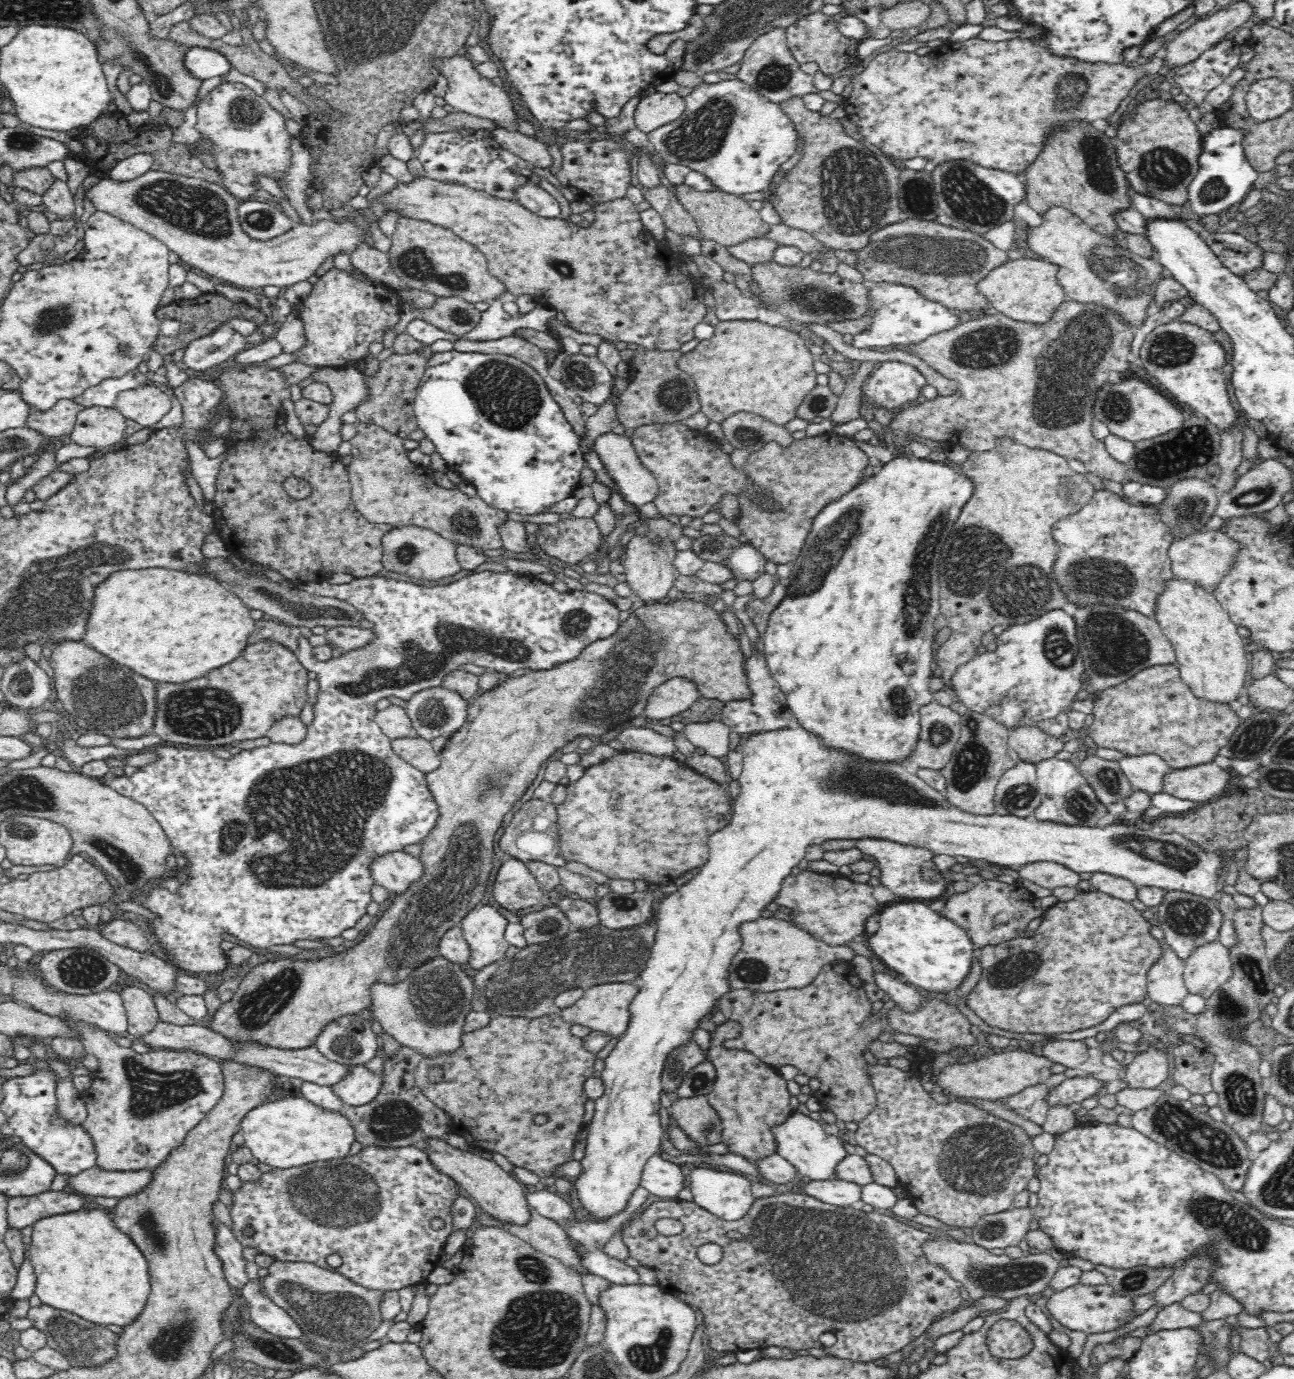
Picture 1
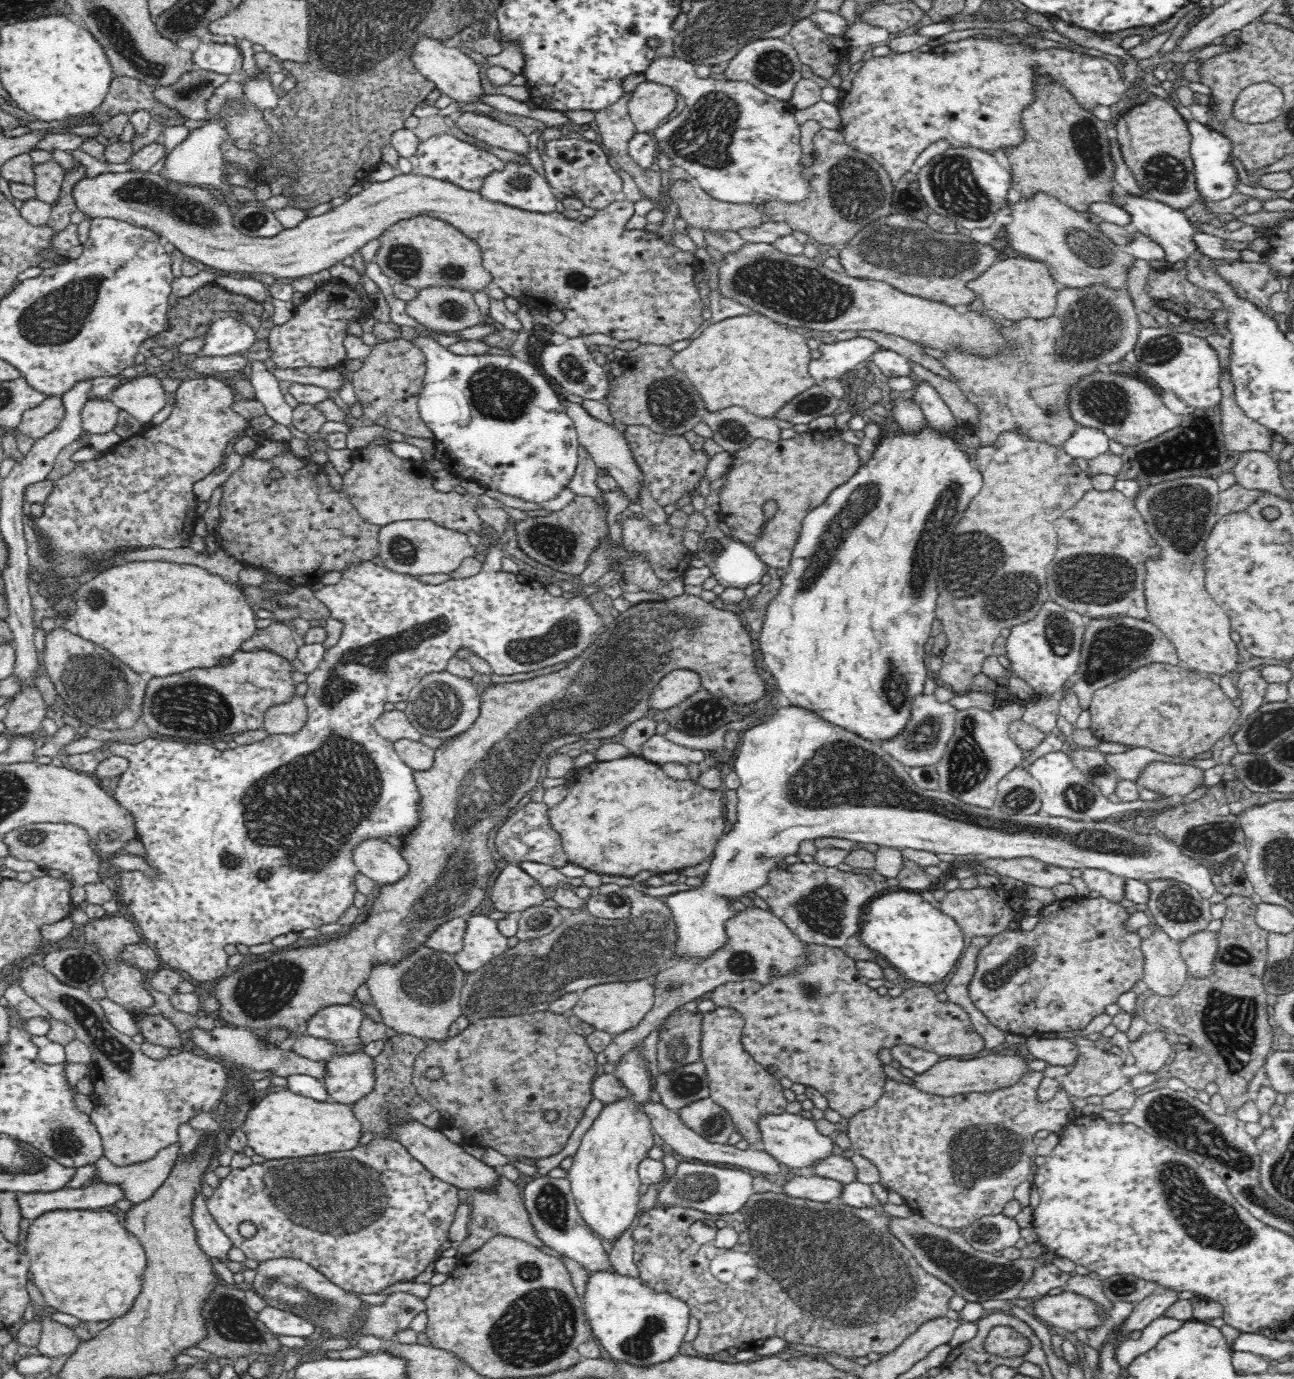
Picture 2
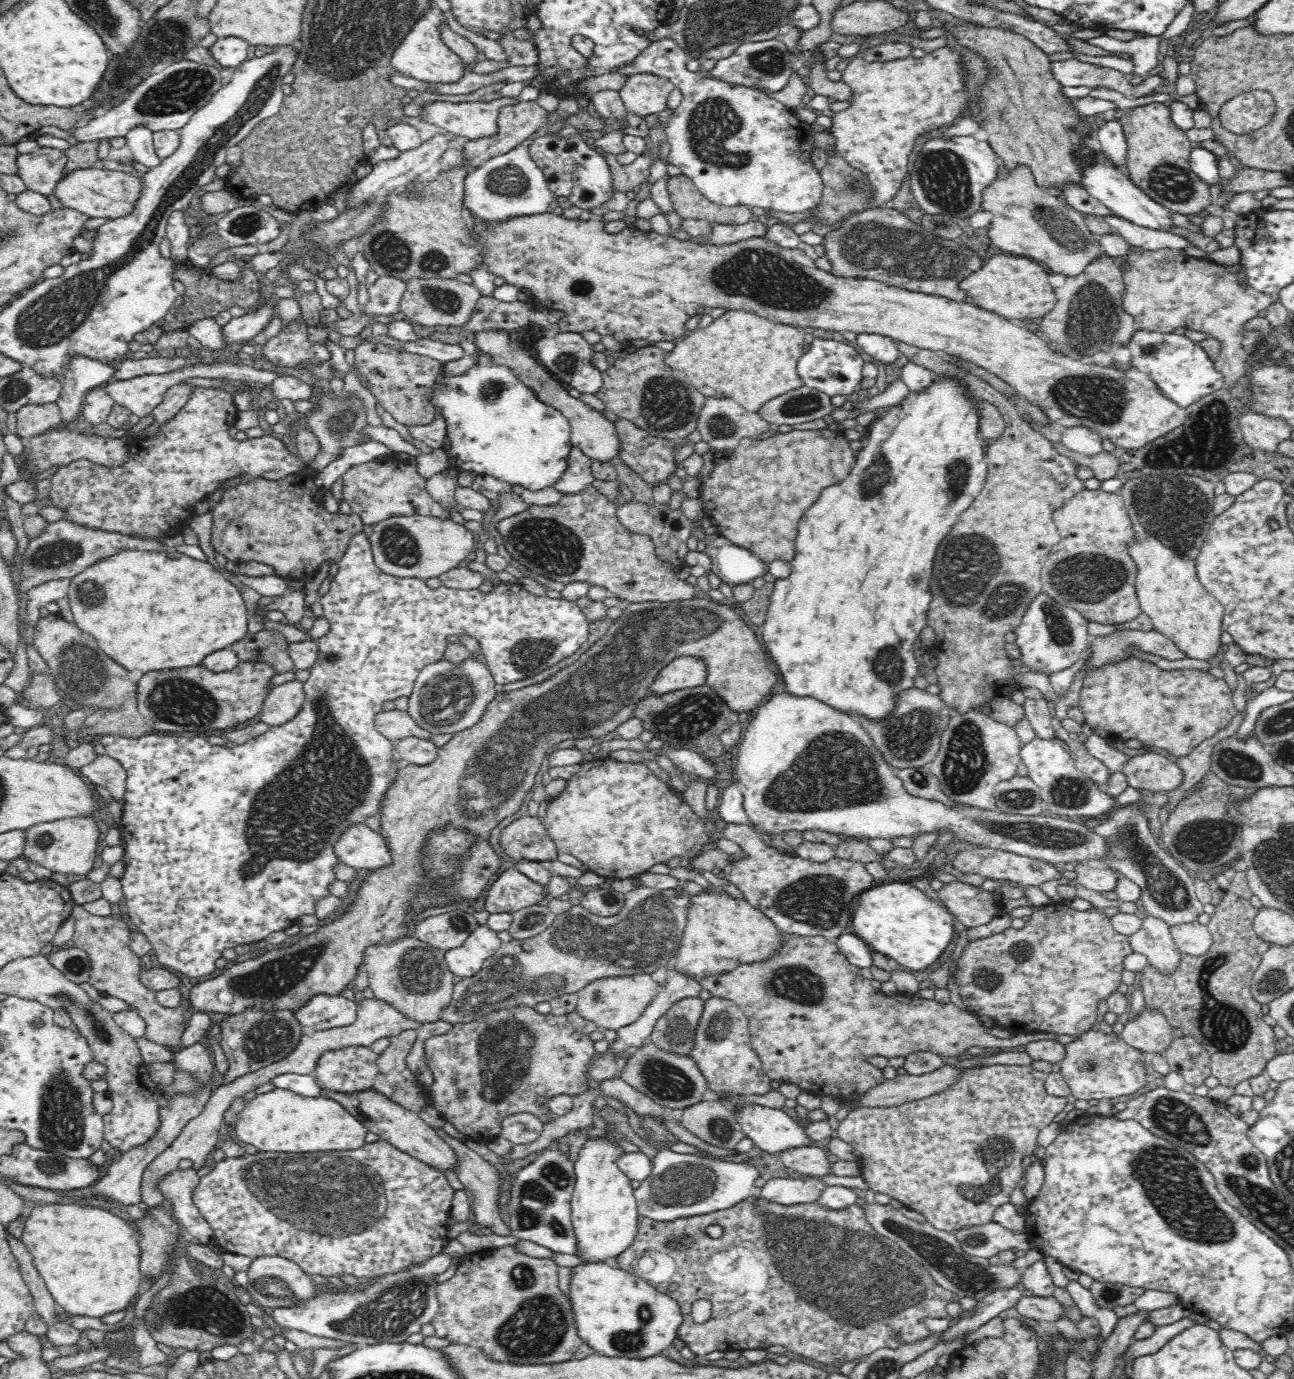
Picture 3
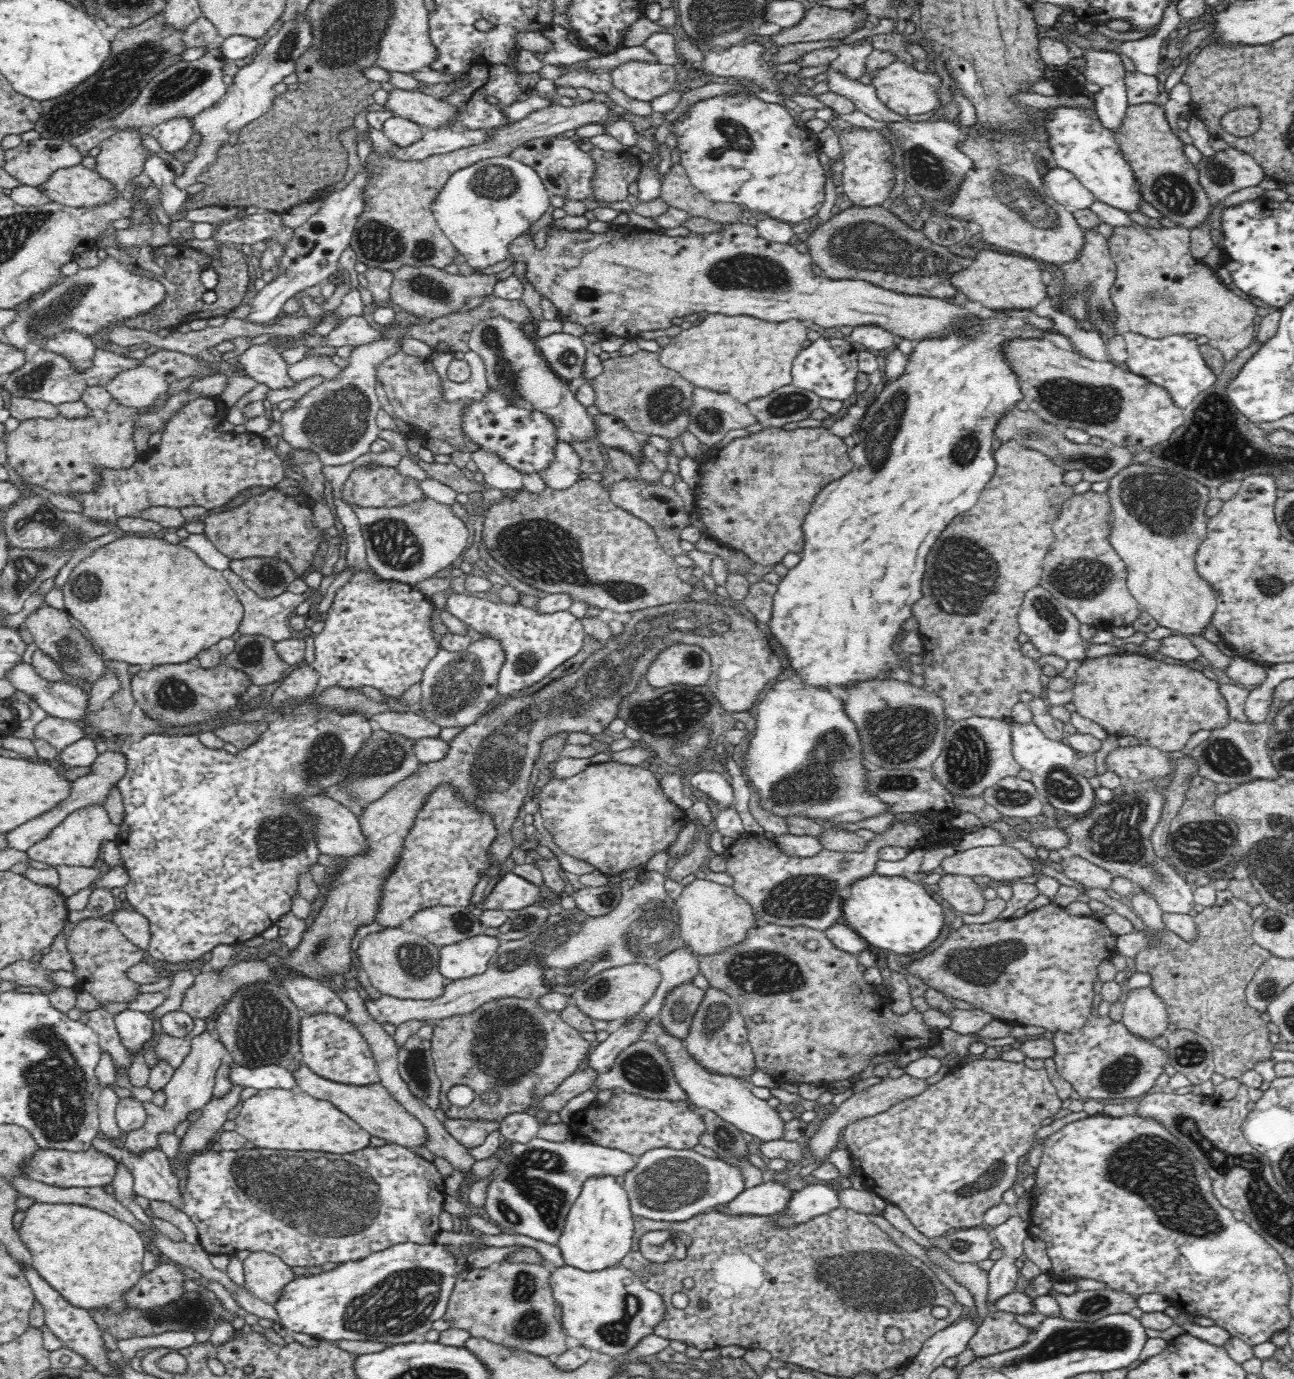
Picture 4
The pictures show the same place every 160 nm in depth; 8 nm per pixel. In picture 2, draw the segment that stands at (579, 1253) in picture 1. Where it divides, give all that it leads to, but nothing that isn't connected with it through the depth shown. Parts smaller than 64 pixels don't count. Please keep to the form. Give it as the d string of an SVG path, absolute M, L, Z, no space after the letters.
M501 1176L501 1184L496 1187L494 1192L479 1192L479 1190L472 1192L471 1208L472 1218L470 1218L467 1226L469 1230L468 1237L456 1245L460 1256L476 1252L492 1236L496 1236L496 1233L504 1233L505 1236L522 1239L523 1242L536 1249L546 1248L547 1243L541 1240L534 1223L532 1223L532 1217L530 1217L530 1213L526 1209L526 1203L524 1203L524 1199L520 1195L520 1188L504 1176Z

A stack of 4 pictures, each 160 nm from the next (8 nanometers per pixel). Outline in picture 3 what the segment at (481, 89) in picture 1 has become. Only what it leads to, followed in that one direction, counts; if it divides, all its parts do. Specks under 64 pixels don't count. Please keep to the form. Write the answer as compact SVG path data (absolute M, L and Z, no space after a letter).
M426 14L410 30L410 34L404 38L404 42L396 48L394 56L388 61L396 67L396 71L400 71L400 74L431 84L456 84L469 73L468 70L470 71L464 60L442 41L437 26L430 22Z

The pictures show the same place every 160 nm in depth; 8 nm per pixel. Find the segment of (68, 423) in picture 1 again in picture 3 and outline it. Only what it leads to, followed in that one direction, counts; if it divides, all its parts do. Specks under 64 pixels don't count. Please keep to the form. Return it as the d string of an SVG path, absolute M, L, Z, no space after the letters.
M55 402L26 404L16 412L16 422L21 438L40 437L61 425L61 412Z

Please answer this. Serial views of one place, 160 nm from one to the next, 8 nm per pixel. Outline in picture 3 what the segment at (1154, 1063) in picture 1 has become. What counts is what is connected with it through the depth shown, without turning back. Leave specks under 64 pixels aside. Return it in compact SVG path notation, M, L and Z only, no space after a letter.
M1143 1010L1132 1019L1124 1019L1121 1039L1144 1054L1163 1054L1172 1044L1173 1026L1155 1010Z

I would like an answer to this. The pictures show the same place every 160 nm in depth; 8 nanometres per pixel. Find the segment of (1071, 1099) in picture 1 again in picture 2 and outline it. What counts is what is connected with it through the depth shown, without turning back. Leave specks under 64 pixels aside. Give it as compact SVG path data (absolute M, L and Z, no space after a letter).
M1103 1040L1095 1046L1080 1046L1080 1054L1070 1072L1060 1078L1060 1087L1074 1098L1108 1096L1118 1088L1128 1087L1130 1077L1122 1071L1124 1056L1106 1050Z

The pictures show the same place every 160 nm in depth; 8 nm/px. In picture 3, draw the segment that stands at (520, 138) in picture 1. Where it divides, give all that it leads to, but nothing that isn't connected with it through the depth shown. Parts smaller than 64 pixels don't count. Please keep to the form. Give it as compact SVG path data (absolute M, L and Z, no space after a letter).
M503 96L499 99L488 102L483 101L430 101L421 106L420 117L424 117L430 123L442 127L446 133L456 136L466 136L468 140L480 140L480 138L490 138L498 134L498 111L504 106L514 106L521 102L516 102L516 97Z

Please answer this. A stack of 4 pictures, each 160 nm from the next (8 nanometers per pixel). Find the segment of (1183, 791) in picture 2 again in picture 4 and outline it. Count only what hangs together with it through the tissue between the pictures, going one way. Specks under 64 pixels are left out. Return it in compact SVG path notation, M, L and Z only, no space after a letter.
M1138 744L1128 747L1116 747L1106 754L1105 763L1107 770L1115 772L1120 778L1130 778L1132 782L1139 784L1146 781L1153 781L1154 778L1162 778L1170 774L1170 764L1167 753L1149 745Z

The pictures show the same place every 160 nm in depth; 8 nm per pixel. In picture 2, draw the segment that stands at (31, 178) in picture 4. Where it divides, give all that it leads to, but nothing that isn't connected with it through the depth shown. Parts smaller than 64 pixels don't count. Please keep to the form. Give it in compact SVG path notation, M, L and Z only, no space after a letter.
M54 160L35 164L35 170L37 182L34 188L38 200L49 204L50 208L56 207L63 192L64 171Z

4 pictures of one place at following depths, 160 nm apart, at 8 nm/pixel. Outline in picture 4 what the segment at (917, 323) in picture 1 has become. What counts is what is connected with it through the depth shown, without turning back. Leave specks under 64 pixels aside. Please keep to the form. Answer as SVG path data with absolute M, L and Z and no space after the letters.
M820 337L795 356L791 375L794 386L812 391L820 398L843 401L854 399L856 376L859 371L858 350L854 348L852 341L847 338Z

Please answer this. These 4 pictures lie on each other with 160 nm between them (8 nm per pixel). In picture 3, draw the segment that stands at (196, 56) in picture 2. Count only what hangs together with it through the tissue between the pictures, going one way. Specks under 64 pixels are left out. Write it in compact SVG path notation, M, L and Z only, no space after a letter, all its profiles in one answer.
M219 37L215 44L207 49L210 56L226 70L235 70L248 60L248 44L236 37Z

